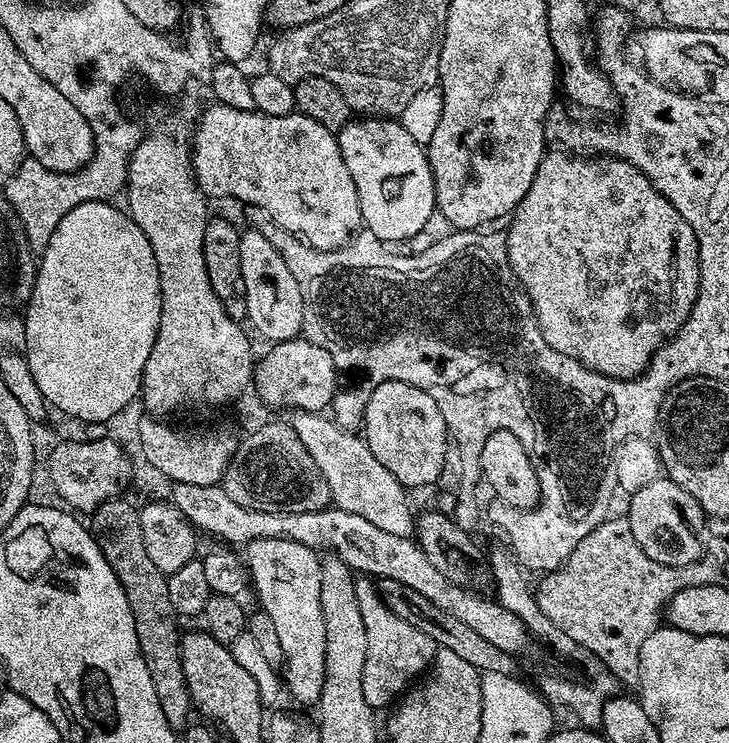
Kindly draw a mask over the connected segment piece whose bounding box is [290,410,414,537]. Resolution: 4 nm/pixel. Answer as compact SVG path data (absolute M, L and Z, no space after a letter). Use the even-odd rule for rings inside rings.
M319 412L291 413L290 423L294 434L302 438L302 446L310 450L310 458L318 470L322 470L322 478L326 478L326 486L330 486L332 504L342 510L350 510L350 514L359 514L374 526L389 534L411 537L414 532L414 511L408 505L409 493L403 484L370 454L370 446L363 435L354 433L345 425L337 424L335 419Z

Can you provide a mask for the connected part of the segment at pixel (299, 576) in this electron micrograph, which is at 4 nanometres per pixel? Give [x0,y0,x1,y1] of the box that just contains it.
[242,538,326,705]

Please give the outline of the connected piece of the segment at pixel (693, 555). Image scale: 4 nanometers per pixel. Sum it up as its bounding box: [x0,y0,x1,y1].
[626,478,705,568]

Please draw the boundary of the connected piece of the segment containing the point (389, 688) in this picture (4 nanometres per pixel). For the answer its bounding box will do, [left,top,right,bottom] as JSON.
[356,579,437,709]

